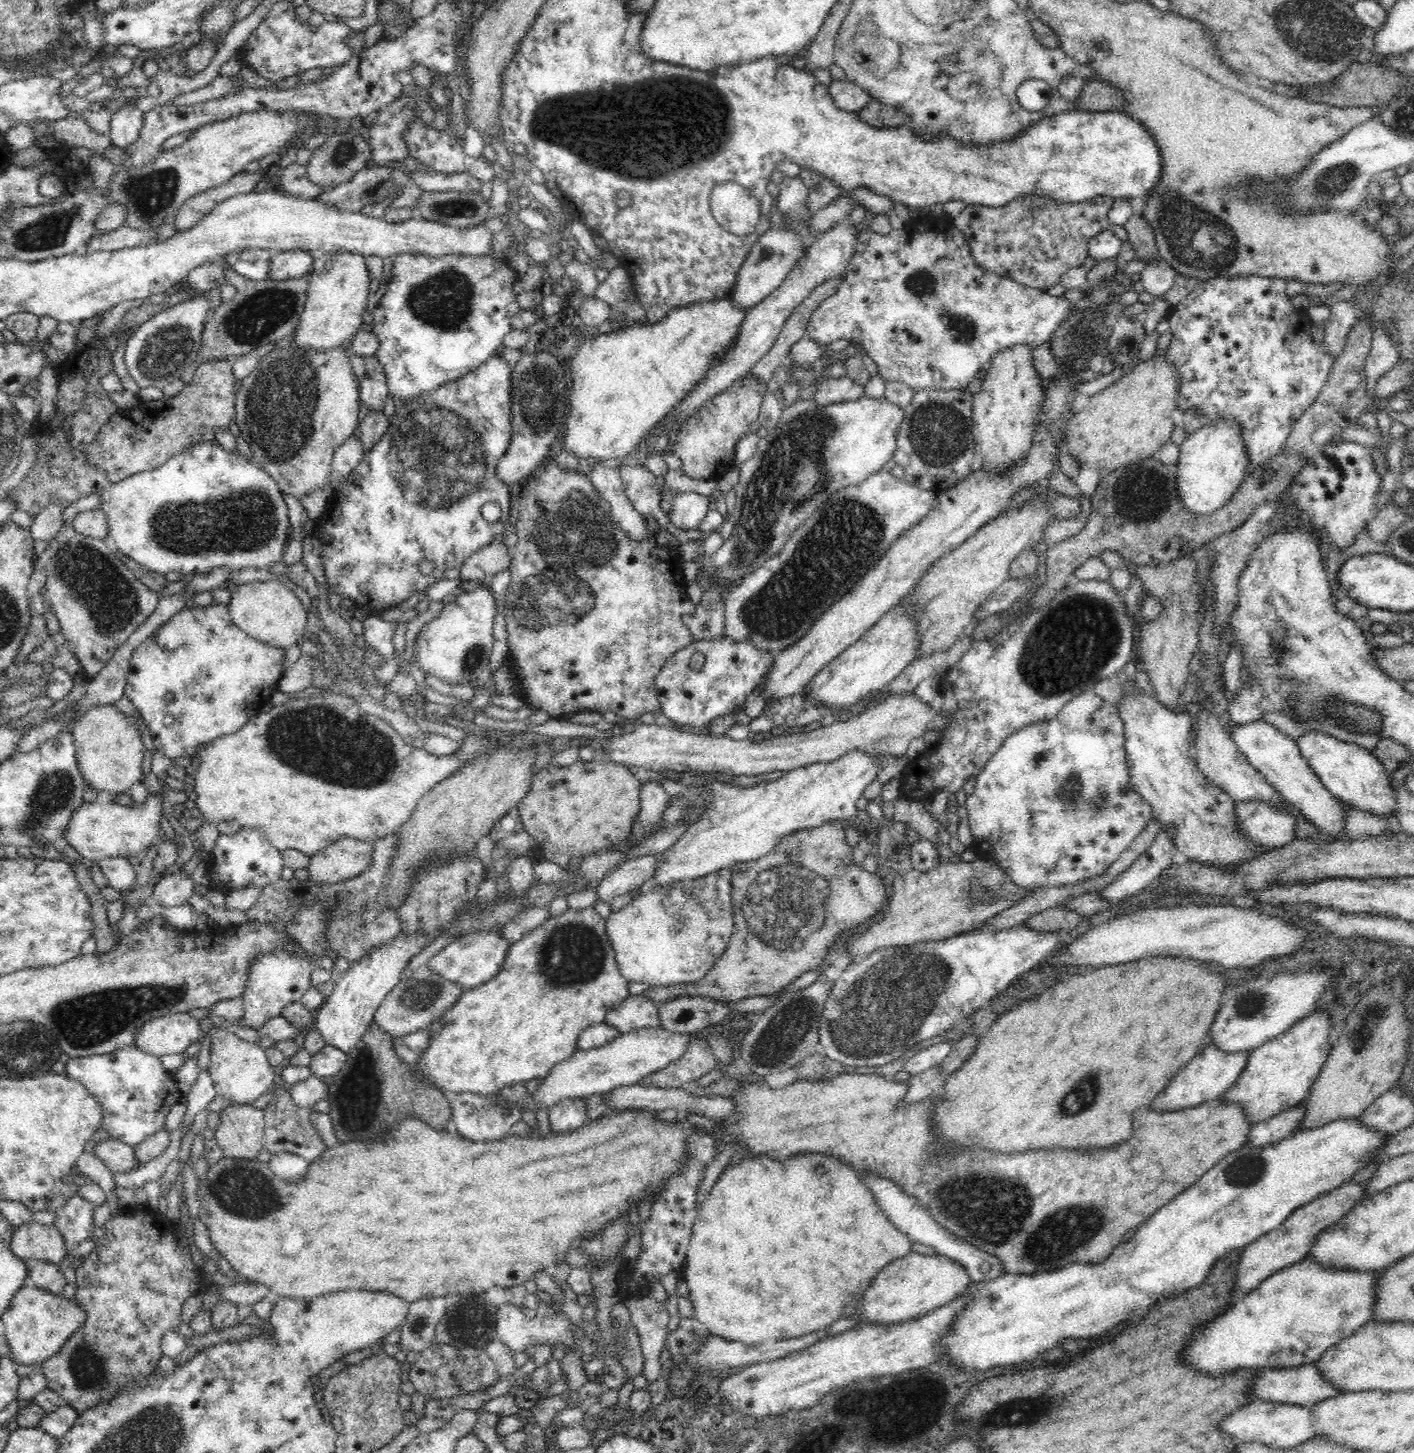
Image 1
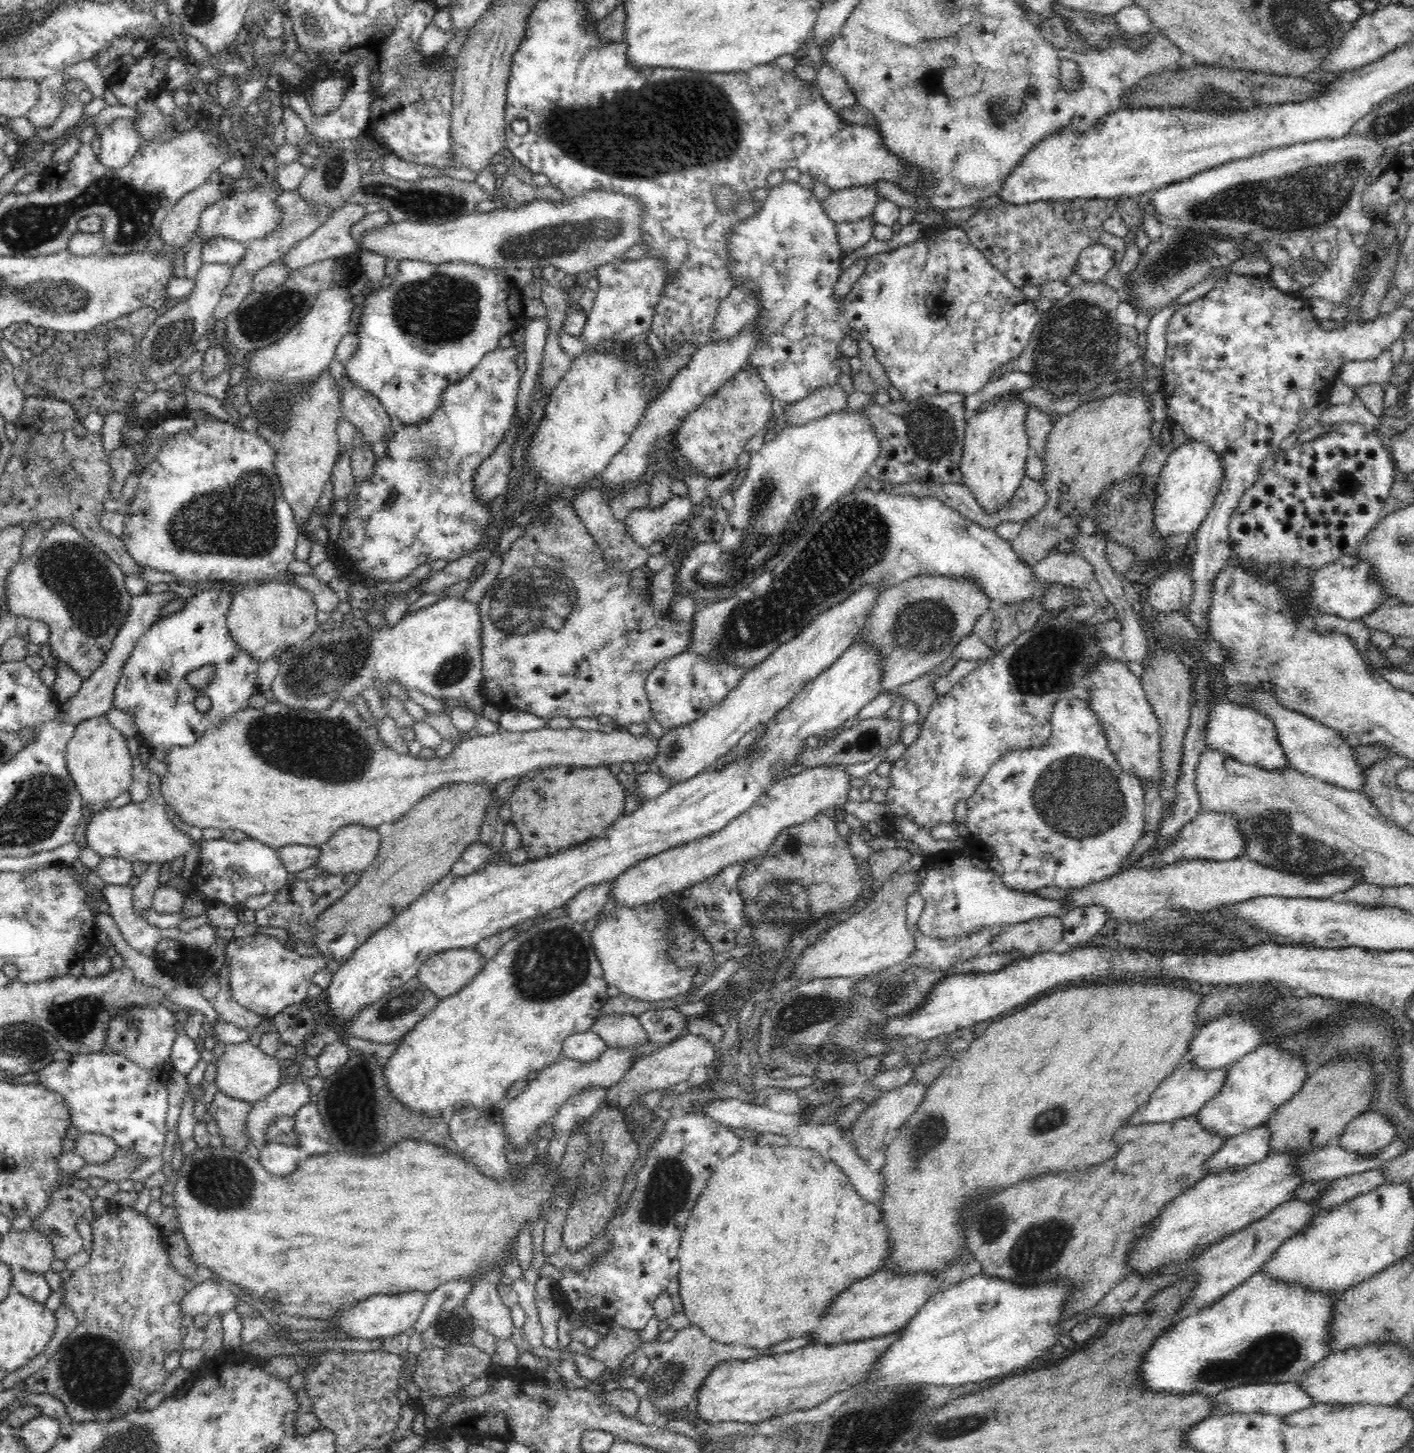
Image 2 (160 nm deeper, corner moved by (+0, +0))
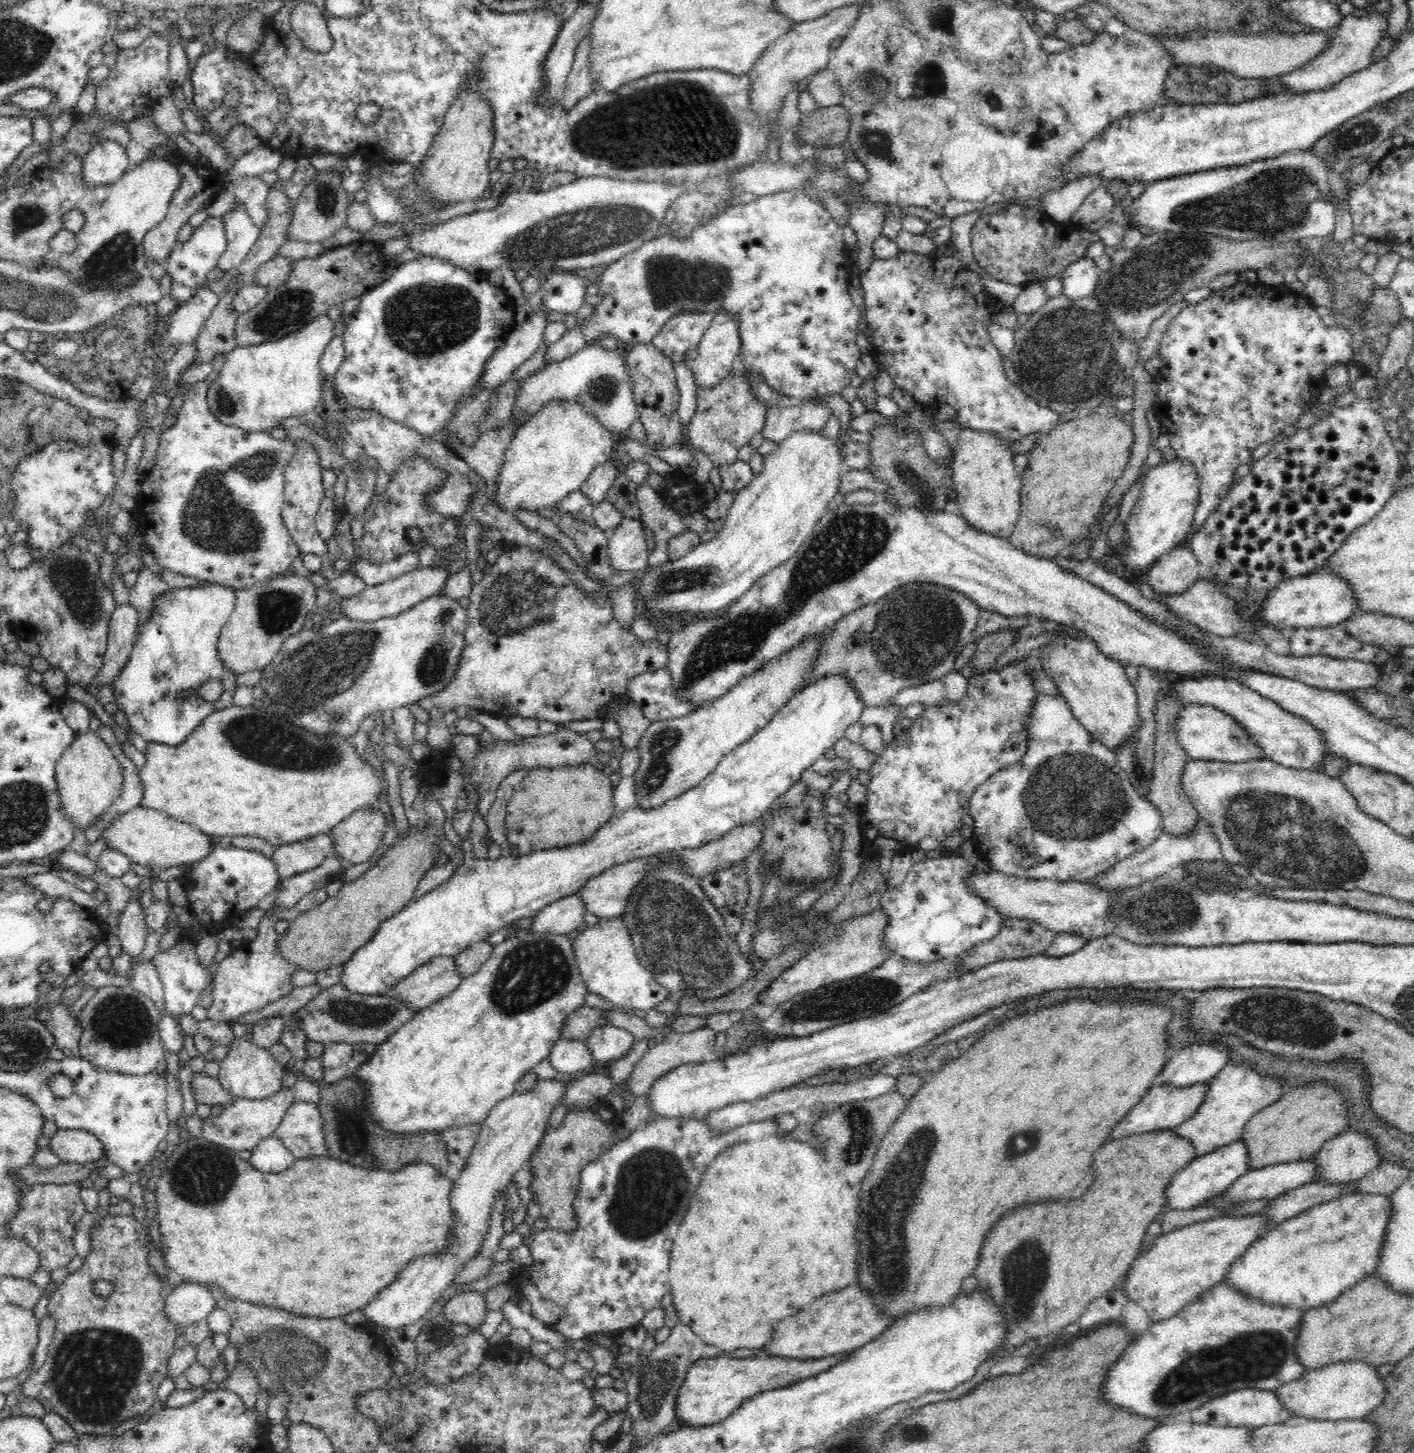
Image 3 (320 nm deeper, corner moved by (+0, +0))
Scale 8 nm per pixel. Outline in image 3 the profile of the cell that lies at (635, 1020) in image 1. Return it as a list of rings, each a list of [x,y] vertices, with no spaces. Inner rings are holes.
[[[611,1024],[600,1025],[585,1040],[594,1062],[611,1062],[614,1058],[624,1057],[630,1050],[635,1036],[624,1028]]]

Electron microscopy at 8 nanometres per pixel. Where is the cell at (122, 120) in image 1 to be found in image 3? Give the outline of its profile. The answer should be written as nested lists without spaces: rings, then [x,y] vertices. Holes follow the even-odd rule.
[[[101,140],[83,156],[82,178],[88,188],[114,184],[130,168],[126,149],[113,140]]]

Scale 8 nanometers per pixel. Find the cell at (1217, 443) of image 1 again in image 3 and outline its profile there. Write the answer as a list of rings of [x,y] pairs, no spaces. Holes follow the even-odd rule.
[[[1175,459],[1149,469],[1137,502],[1125,521],[1125,531],[1130,538],[1128,542],[1122,542],[1117,551],[1123,566],[1132,573],[1137,572],[1138,568],[1150,566],[1180,544],[1194,529],[1193,518],[1199,496],[1199,476],[1191,462]]]

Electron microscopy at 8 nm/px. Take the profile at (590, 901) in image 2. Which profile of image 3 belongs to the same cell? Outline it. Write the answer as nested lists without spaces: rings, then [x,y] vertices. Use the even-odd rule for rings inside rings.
[[[577,894],[570,895],[539,910],[532,917],[528,931],[531,934],[568,934],[583,927],[586,914],[583,900]]]

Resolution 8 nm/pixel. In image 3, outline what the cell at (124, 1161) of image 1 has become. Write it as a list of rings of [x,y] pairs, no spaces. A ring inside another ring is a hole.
[[[60,1129],[49,1140],[50,1150],[64,1163],[85,1164],[106,1156],[105,1148],[97,1136],[76,1129]]]

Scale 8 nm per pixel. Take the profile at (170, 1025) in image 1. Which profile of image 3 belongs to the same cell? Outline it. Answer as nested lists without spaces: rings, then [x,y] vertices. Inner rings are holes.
[[[103,986],[79,1012],[79,1056],[108,1072],[148,1074],[155,1070],[166,1051],[159,1034],[160,1020],[155,1002],[145,994],[120,986]]]

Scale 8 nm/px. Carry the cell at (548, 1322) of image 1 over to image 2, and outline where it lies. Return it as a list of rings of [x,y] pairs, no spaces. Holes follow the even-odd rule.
[[[478,1282],[464,1299],[464,1305],[473,1322],[477,1326],[500,1338],[503,1342],[510,1342],[512,1332],[518,1332],[512,1318],[510,1307],[503,1303],[496,1285]]]

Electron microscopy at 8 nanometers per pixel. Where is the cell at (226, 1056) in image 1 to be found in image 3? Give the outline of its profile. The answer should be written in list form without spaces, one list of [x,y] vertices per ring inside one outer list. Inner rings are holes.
[[[252,1038],[235,1039],[227,1055],[219,1063],[218,1080],[224,1089],[236,1098],[262,1100],[284,1088],[284,1066],[276,1062],[267,1049],[256,1046]]]

